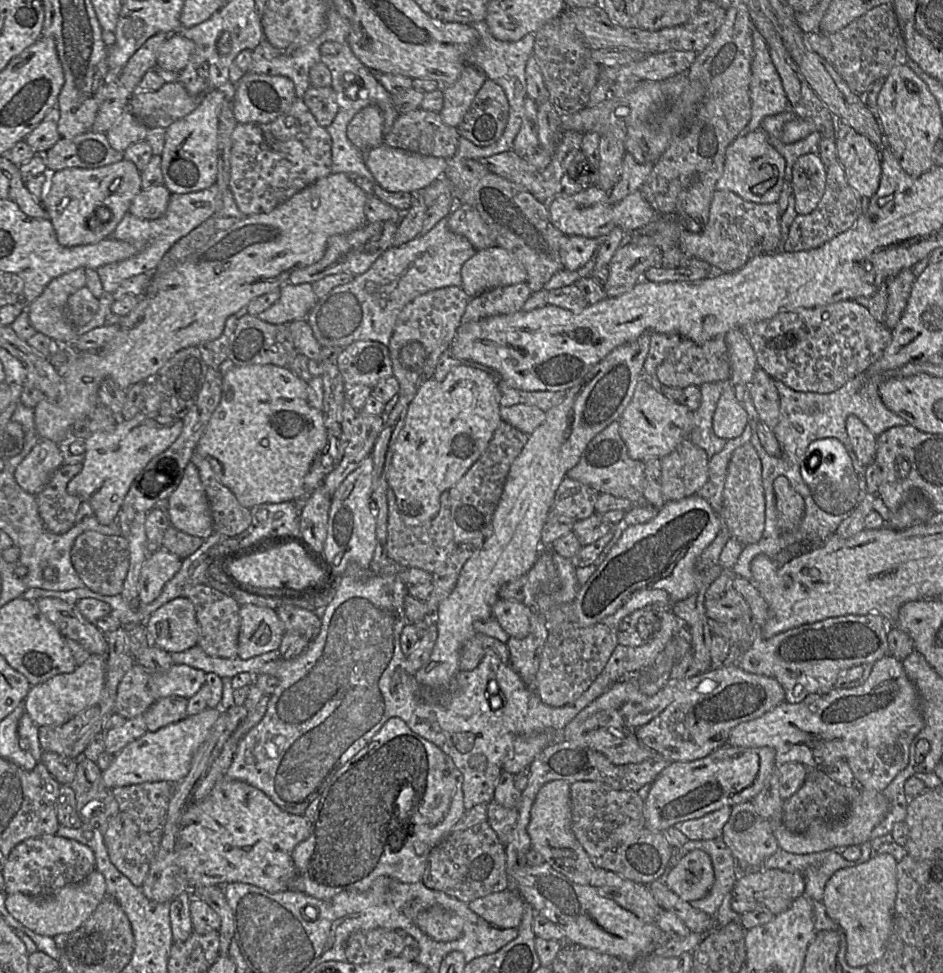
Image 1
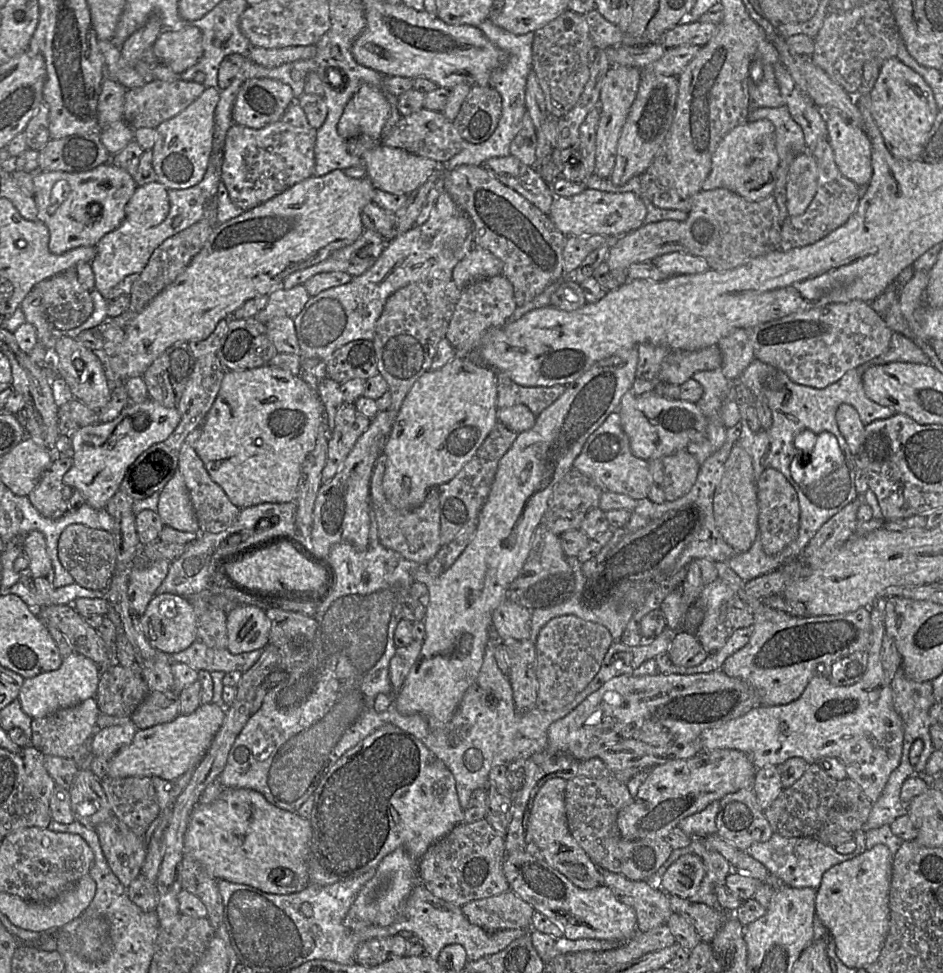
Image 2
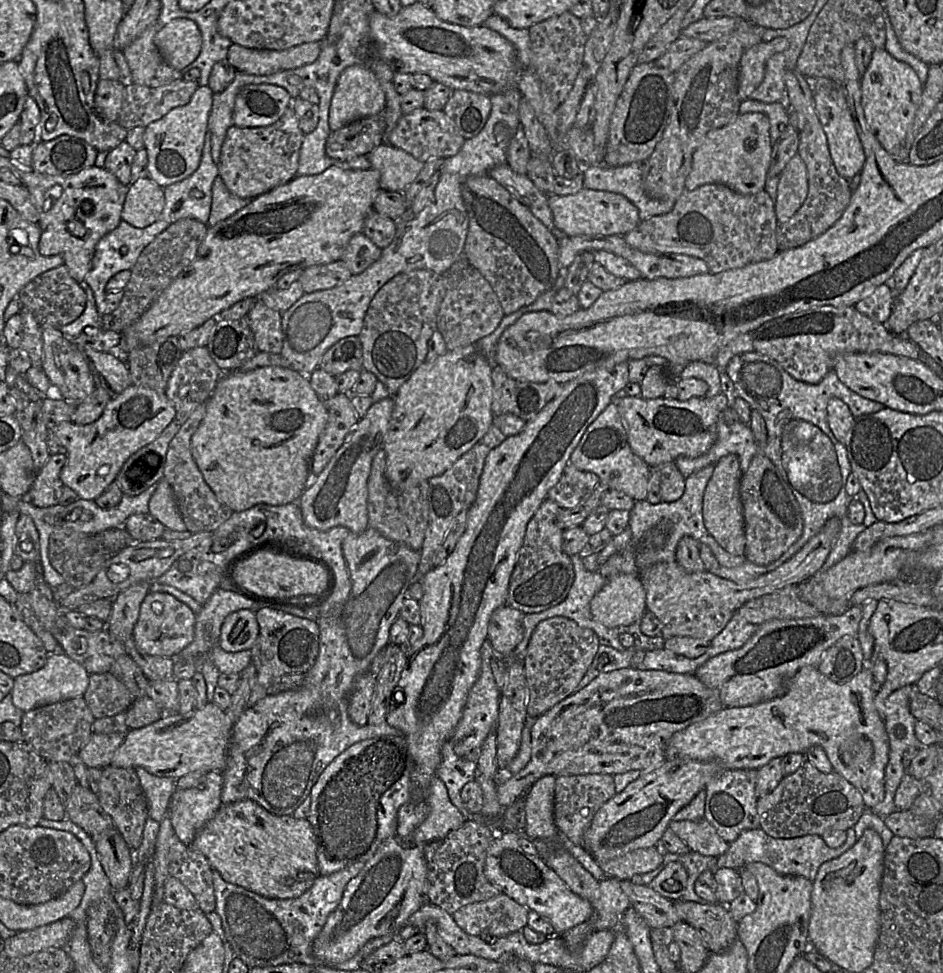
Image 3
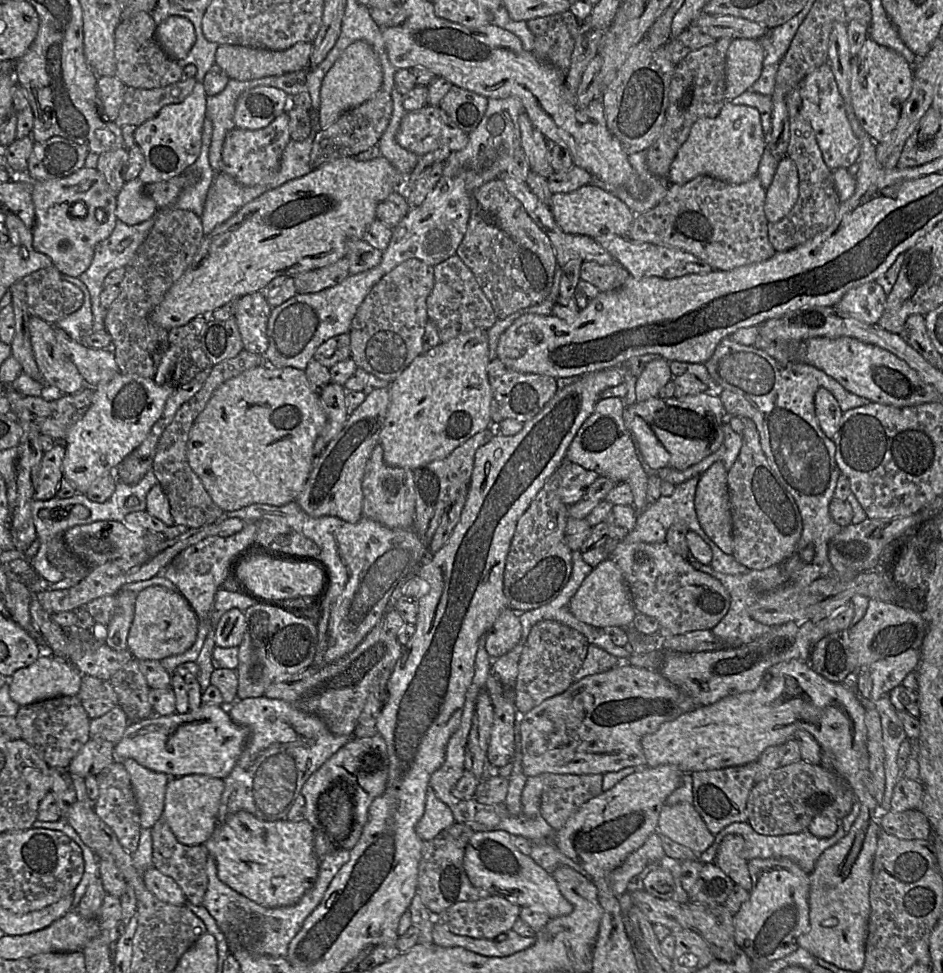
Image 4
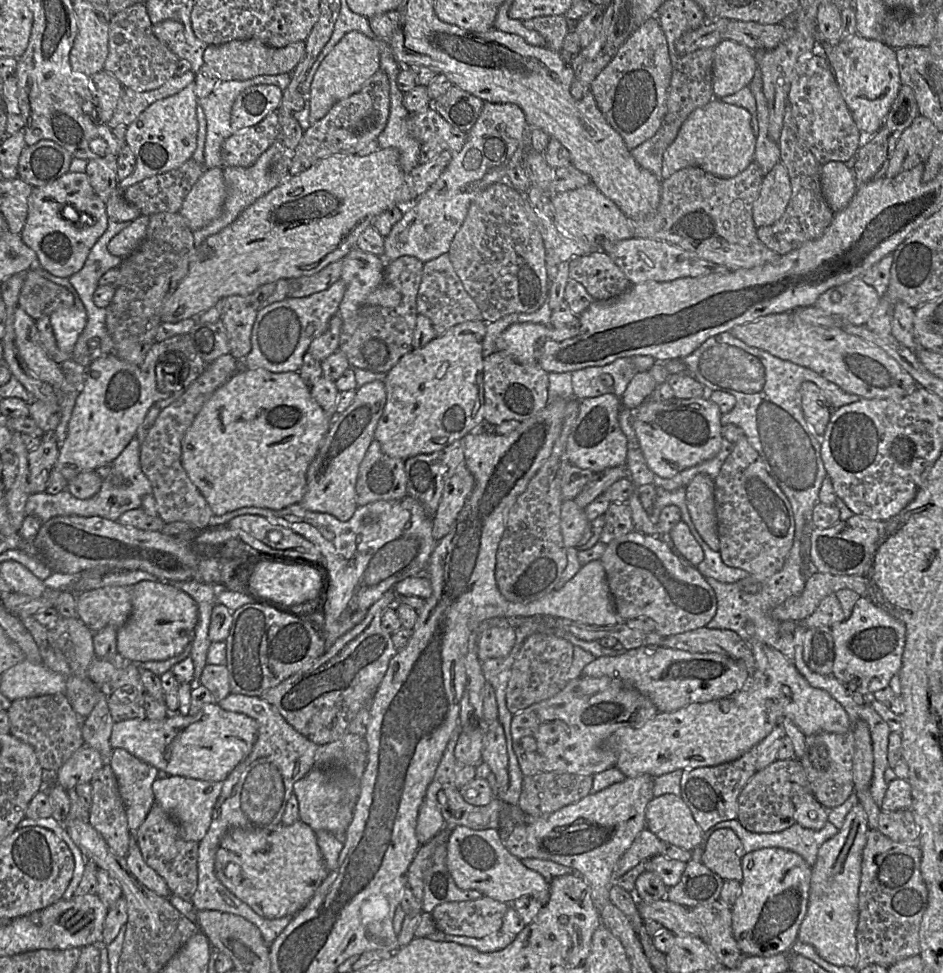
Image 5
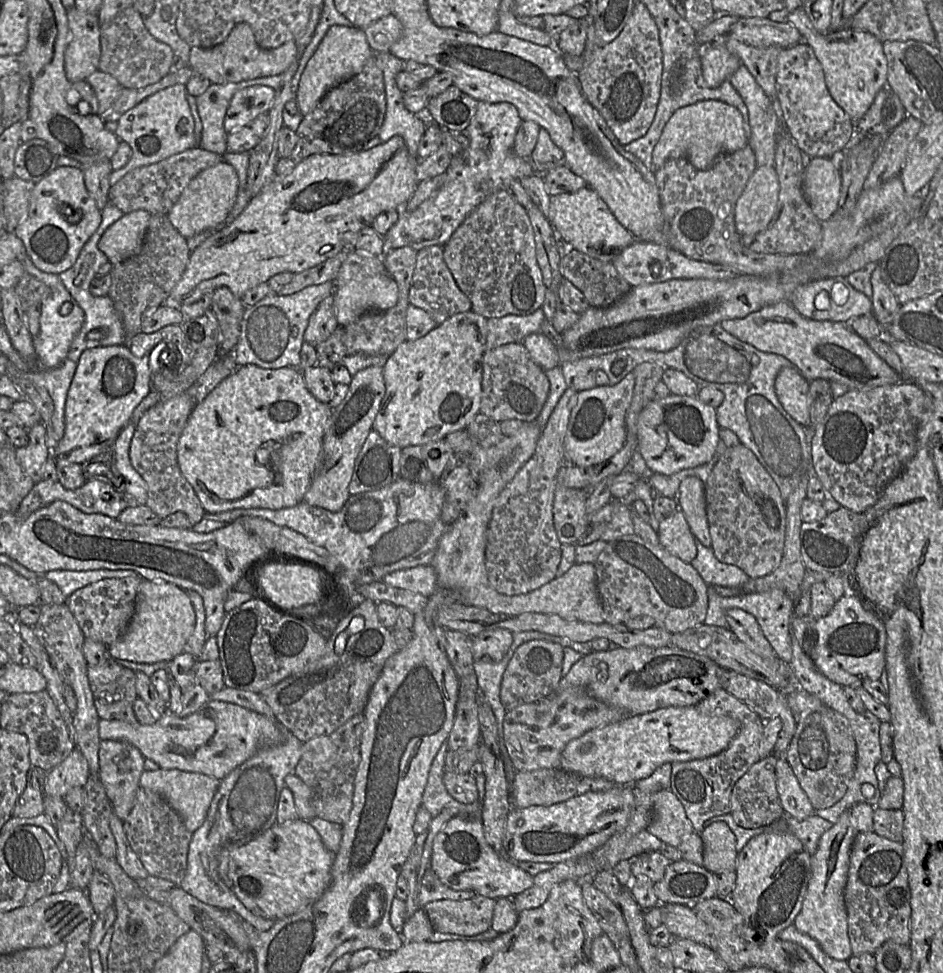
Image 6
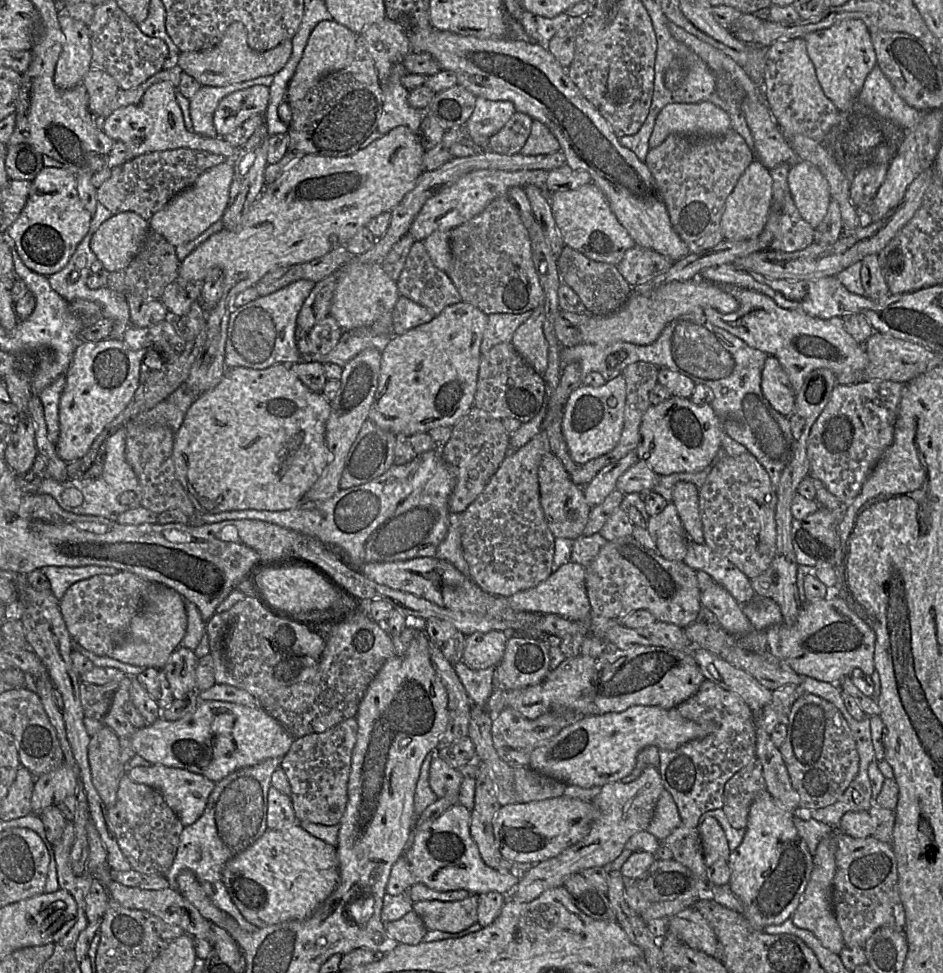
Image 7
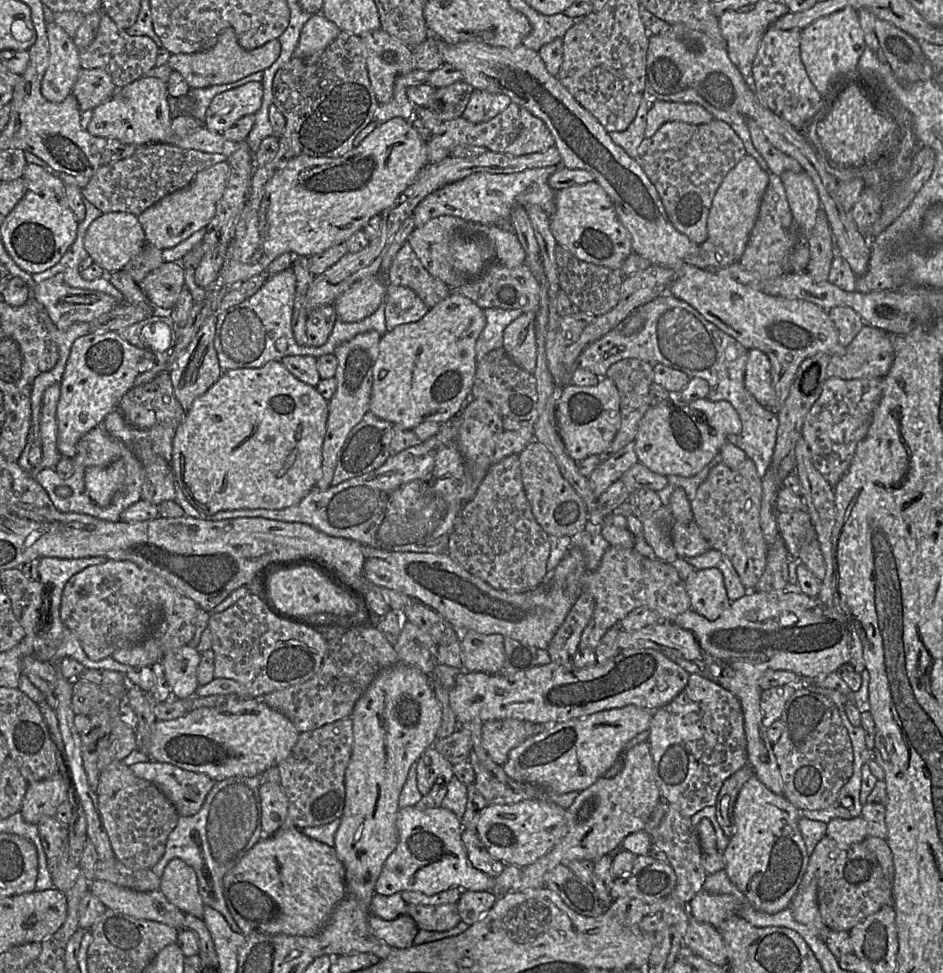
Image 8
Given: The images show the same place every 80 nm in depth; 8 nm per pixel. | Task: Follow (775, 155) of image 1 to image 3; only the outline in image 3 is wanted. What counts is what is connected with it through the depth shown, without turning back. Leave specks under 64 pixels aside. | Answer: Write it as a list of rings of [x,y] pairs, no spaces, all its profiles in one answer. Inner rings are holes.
[[[758,112],[738,114],[725,126],[710,131],[695,150],[685,187],[694,190],[705,184],[721,184],[744,195],[756,194],[765,188],[771,162],[769,119]]]

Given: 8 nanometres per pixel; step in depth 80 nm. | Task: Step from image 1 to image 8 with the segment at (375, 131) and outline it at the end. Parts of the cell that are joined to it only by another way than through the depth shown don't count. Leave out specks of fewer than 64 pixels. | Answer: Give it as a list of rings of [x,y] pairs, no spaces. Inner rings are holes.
[[[320,13],[313,14],[304,25],[294,57],[306,59],[319,55],[339,35],[341,30]]]

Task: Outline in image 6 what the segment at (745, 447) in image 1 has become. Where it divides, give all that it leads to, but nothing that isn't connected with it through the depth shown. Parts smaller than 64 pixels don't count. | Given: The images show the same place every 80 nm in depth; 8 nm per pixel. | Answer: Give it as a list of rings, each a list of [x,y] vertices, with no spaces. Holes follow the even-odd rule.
[[[697,477],[685,478],[677,493],[677,508],[683,513],[693,536],[710,548],[712,540],[706,512],[705,483]]]

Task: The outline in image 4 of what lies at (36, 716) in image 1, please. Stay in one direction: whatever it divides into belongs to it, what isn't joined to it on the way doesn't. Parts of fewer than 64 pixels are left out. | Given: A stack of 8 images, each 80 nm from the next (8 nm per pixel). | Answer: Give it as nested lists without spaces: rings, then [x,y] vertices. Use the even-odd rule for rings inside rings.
[[[40,655],[31,665],[17,670],[9,679],[10,698],[19,706],[32,704],[60,696],[77,695],[82,674],[66,659],[52,655]]]

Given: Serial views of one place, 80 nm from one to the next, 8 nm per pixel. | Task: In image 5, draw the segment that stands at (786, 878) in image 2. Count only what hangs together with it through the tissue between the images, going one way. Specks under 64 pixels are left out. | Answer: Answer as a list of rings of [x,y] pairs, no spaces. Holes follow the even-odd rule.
[[[737,819],[723,821],[715,825],[717,828],[733,830],[742,843],[744,855],[762,848],[782,848],[800,855],[813,867],[820,847],[838,832],[838,828],[827,822],[820,830],[812,830],[794,823],[791,827],[773,833],[755,833],[746,830]]]

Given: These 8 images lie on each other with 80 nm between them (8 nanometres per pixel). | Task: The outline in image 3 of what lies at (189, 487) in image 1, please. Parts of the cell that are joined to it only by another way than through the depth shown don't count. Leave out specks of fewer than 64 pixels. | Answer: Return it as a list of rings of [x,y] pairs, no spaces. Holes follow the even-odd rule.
[[[164,479],[157,485],[149,501],[149,513],[167,529],[186,531],[171,485]]]

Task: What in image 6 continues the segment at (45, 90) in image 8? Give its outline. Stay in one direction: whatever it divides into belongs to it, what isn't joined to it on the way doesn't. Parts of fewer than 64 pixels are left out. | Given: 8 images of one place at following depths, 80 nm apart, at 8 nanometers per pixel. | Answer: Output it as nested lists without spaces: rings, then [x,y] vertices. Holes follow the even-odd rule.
[[[67,10],[71,39],[64,53],[65,76],[70,82],[86,80],[98,70],[101,56],[98,15],[78,10]]]

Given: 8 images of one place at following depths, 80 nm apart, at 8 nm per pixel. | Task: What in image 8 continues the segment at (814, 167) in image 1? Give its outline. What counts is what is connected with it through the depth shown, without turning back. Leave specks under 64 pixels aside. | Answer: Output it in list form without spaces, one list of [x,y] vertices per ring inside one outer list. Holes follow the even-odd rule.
[[[747,154],[727,173],[713,198],[707,220],[708,241],[721,246],[734,260],[746,248],[768,183],[769,173]]]

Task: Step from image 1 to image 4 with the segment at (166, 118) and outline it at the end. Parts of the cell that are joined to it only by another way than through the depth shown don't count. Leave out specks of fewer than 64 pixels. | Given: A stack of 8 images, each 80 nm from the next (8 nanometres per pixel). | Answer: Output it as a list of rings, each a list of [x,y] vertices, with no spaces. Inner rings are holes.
[[[187,78],[162,88],[126,87],[114,123],[119,127],[139,126],[154,118],[164,106],[183,102],[192,93],[196,83],[195,78]]]

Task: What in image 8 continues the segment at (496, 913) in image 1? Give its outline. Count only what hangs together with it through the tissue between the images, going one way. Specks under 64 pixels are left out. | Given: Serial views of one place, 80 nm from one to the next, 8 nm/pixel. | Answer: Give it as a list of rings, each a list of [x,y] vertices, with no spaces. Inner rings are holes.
[[[456,903],[436,906],[408,904],[406,914],[413,918],[419,929],[428,931],[446,931],[461,922]]]

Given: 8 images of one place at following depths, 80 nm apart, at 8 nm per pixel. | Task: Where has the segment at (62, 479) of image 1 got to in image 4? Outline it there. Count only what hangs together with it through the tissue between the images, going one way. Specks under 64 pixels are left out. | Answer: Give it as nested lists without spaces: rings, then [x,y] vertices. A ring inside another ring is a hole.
[[[60,444],[44,452],[32,499],[50,500],[56,497],[58,485],[64,477],[62,473],[64,457],[65,448]]]

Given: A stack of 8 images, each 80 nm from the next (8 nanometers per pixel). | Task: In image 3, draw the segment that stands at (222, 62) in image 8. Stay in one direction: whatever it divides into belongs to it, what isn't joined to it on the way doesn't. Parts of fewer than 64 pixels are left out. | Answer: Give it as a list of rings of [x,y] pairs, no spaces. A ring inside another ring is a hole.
[[[320,42],[303,43],[285,50],[253,49],[233,43],[226,59],[236,71],[269,75],[310,64],[318,58],[320,50]]]

